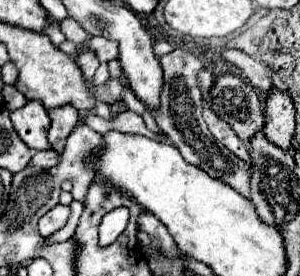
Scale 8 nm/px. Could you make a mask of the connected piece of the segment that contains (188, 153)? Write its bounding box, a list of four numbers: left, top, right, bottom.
[150,49,250,197]

